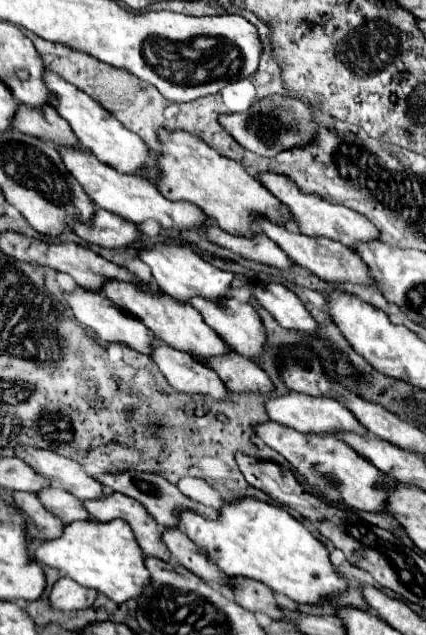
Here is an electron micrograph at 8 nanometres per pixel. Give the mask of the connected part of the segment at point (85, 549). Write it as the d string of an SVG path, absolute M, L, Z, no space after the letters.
M77 520L65 524L59 538L43 540L35 550L35 560L51 568L61 570L63 576L73 578L85 588L103 592L113 602L125 602L137 598L149 584L149 570L143 564L143 552L123 520L99 522L99 520Z

